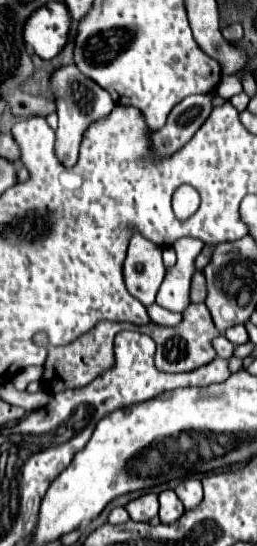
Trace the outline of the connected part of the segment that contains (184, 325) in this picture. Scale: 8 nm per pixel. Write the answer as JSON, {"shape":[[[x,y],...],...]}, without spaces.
{"shape":[[[191,303],[183,311],[183,321],[175,327],[159,327],[155,323],[143,325],[145,333],[156,343],[155,367],[165,373],[181,373],[181,371],[193,371],[207,363],[211,363],[217,353],[213,349],[213,339],[221,333],[211,321],[211,315],[207,313],[207,307],[203,303]]]}

